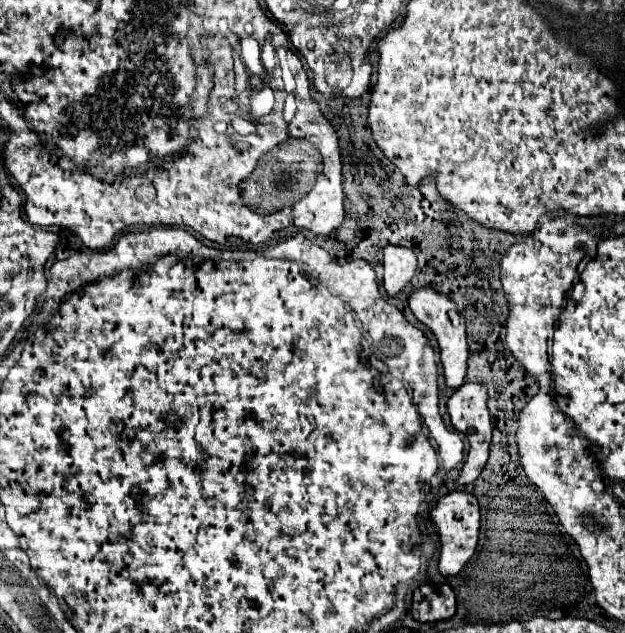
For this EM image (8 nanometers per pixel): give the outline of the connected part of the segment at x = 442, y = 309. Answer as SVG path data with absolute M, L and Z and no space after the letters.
M430 286L418 288L414 292L408 294L408 306L414 312L414 316L426 324L432 334L438 340L440 346L440 356L442 356L442 368L444 368L444 376L446 376L446 384L450 388L460 388L464 384L464 376L466 376L466 360L468 360L468 340L466 340L466 321L458 312L456 304L452 298L448 298L446 294L436 292Z

